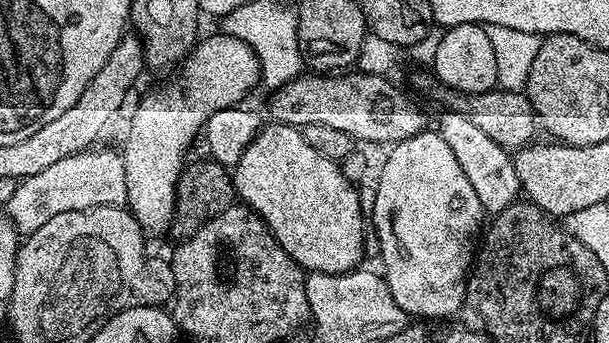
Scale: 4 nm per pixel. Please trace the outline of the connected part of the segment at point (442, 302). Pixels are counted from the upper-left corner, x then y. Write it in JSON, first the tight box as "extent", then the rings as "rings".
{"extent":[369,129,485,321],"rings":[[[425,129],[420,135],[414,135],[405,141],[394,144],[388,151],[391,152],[388,153],[387,160],[383,163],[383,172],[379,175],[379,183],[374,184],[376,204],[369,212],[369,223],[370,226],[371,223],[375,226],[375,235],[379,238],[379,255],[383,258],[381,274],[387,281],[389,293],[393,297],[393,301],[397,301],[397,305],[401,305],[401,309],[408,317],[418,317],[423,321],[443,321],[451,317],[447,315],[458,316],[463,309],[467,276],[473,266],[473,256],[477,251],[477,240],[481,235],[479,222],[485,218],[481,201],[477,201],[477,193],[473,190],[473,184],[469,182],[469,177],[465,177],[461,165],[457,162],[457,157],[453,157],[453,149],[449,149],[449,145],[445,145],[445,141],[439,136],[438,130]]]}

